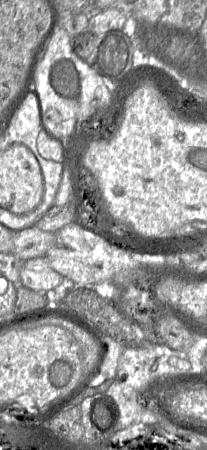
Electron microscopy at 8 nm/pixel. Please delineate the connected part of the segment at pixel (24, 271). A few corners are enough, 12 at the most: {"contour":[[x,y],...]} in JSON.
{"contour":[[45,259],[23,261],[20,283],[47,292],[64,281]]}

